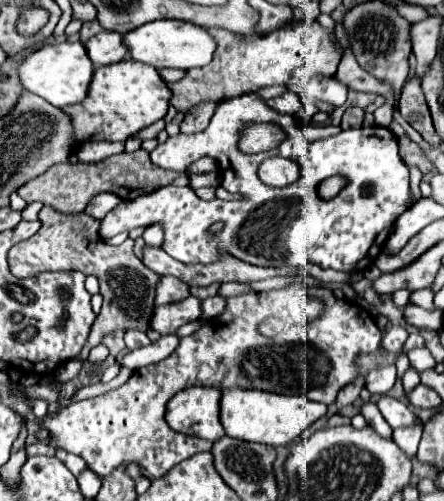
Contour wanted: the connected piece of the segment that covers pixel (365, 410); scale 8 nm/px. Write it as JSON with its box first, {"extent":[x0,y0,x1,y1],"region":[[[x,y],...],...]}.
{"extent":[359,402,391,438],"region":[[[365,402],[365,404],[359,408],[359,414],[363,414],[363,418],[367,420],[367,424],[369,424],[377,434],[381,434],[383,438],[391,438],[391,426],[385,422],[385,418],[381,416],[379,408],[377,408],[373,402]]]}

